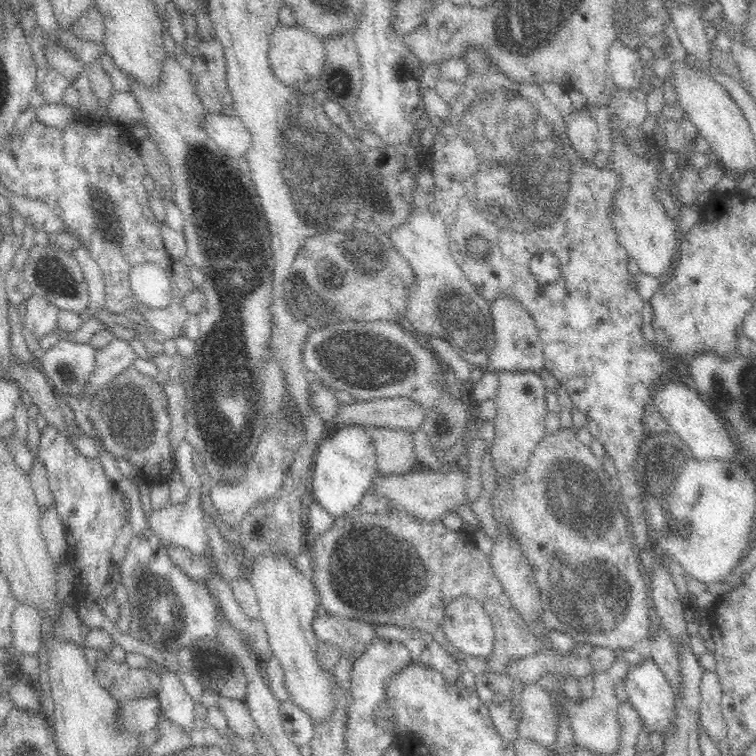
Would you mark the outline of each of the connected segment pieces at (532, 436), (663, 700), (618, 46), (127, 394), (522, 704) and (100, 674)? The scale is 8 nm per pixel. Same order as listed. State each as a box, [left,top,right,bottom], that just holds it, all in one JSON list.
[[491,372,549,476],[624,655,674,737],[606,40,646,90],[86,366,176,484],[516,683,556,749],[93,656,162,702]]

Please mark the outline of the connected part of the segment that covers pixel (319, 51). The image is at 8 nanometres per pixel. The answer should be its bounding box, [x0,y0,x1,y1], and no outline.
[269,25,325,96]

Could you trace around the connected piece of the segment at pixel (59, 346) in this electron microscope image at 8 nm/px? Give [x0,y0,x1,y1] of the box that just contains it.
[36,337,96,398]

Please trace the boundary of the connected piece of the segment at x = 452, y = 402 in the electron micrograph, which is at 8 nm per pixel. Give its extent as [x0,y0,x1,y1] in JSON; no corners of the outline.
[302,320,471,451]

